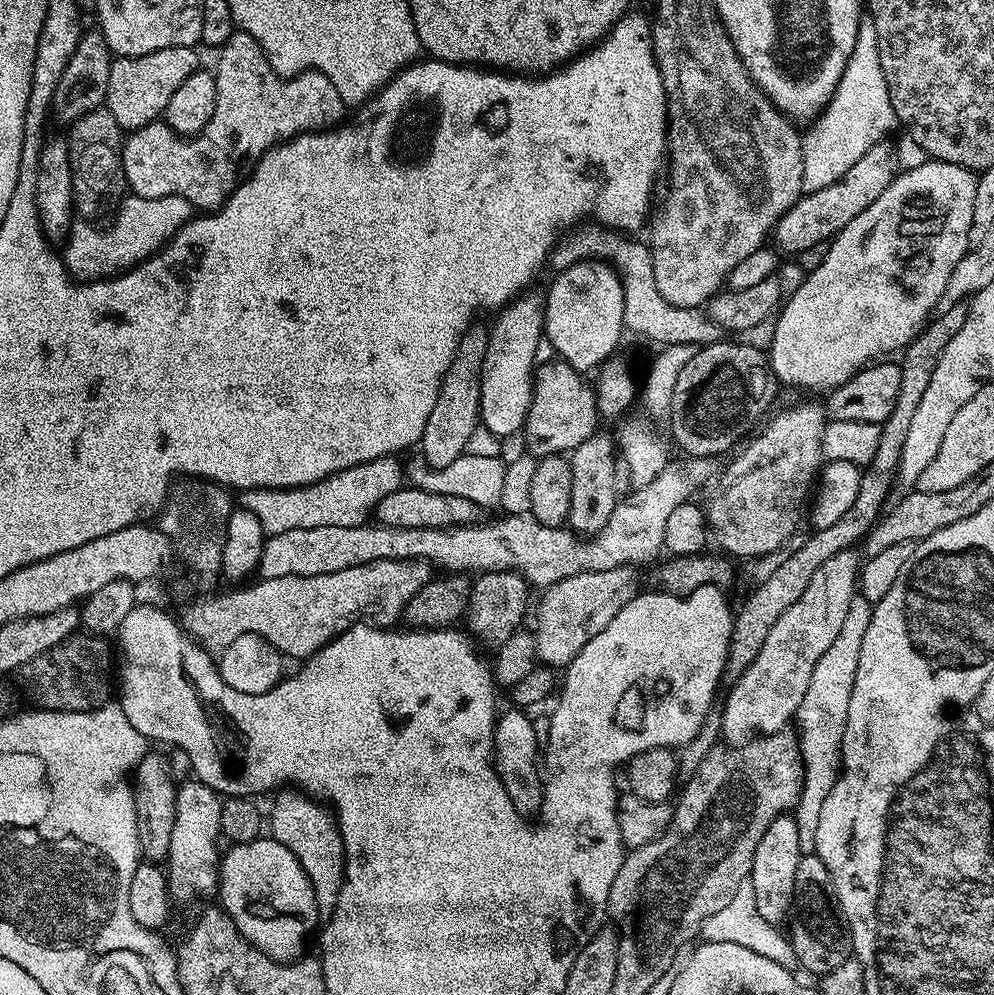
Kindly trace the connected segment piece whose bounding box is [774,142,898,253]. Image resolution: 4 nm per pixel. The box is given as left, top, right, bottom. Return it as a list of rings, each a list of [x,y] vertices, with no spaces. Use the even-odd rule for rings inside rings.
[[[881,142],[870,146],[870,150],[866,150],[866,154],[862,154],[862,158],[858,158],[858,162],[854,162],[854,166],[846,170],[846,174],[837,184],[801,195],[796,204],[780,216],[774,229],[777,244],[775,247],[781,253],[804,252],[815,244],[823,245],[831,241],[845,226],[854,222],[854,218],[858,218],[858,214],[862,214],[862,210],[866,210],[866,206],[870,206],[874,198],[878,198],[878,194],[886,190],[886,186],[892,184],[897,168],[891,143]]]

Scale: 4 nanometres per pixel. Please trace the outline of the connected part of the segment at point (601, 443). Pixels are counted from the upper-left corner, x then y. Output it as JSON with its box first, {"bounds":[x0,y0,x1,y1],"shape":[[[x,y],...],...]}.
{"bounds":[566,431,618,537],"shape":[[[597,431],[595,436],[586,438],[582,446],[572,449],[572,493],[570,494],[570,514],[566,524],[581,537],[593,536],[602,526],[606,526],[606,518],[614,514],[614,506],[618,493],[614,486],[614,462],[618,458],[618,444],[604,433]]]}

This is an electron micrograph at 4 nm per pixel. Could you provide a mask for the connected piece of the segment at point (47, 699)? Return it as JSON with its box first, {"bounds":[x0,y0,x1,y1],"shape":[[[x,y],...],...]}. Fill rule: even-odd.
{"bounds":[18,634,114,712],"shape":[[[73,634],[50,650],[30,658],[18,670],[20,684],[35,707],[49,712],[92,712],[114,696],[114,648],[100,634]]]}

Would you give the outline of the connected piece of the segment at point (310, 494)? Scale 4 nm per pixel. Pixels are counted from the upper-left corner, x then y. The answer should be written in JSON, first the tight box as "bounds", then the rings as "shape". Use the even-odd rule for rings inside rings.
{"bounds":[238,456,405,536],"shape":[[[383,456],[301,488],[249,488],[239,493],[238,504],[262,522],[262,530],[268,536],[310,526],[358,526],[375,513],[386,494],[394,494],[394,490],[405,484],[403,463],[396,456]]]}

